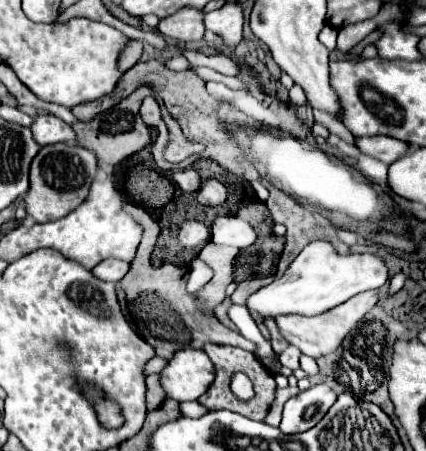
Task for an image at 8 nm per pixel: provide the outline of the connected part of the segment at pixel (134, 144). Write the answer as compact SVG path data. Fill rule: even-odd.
M138 87L130 97L122 99L118 105L114 105L112 109L100 113L92 121L88 121L88 123L82 123L82 121L72 123L78 145L82 145L84 149L90 149L90 151L96 153L100 171L112 173L116 163L120 163L122 159L126 159L128 155L140 151L142 147L146 147L150 143L150 131L148 131L148 127L144 125L144 121L138 115L138 109L140 109L142 99L146 95L152 95L152 91L148 87Z

